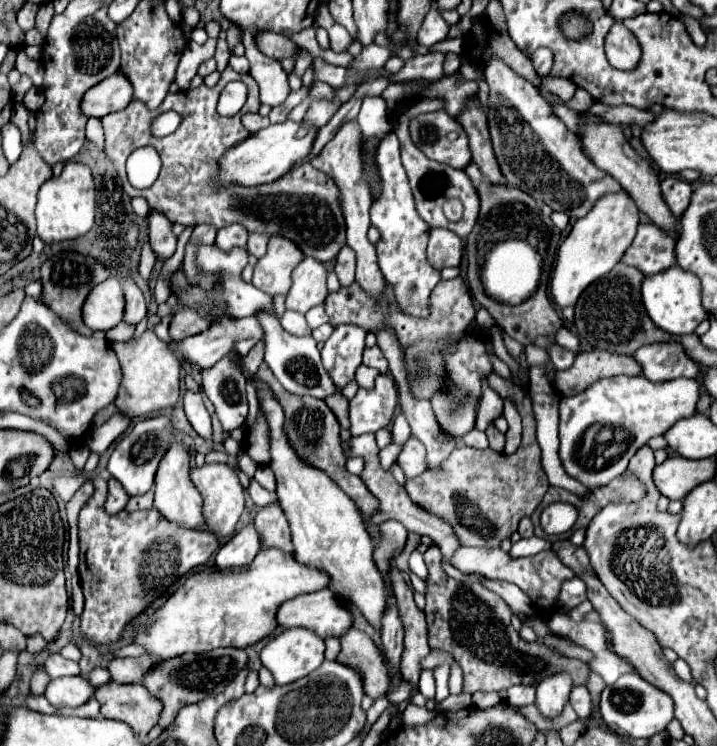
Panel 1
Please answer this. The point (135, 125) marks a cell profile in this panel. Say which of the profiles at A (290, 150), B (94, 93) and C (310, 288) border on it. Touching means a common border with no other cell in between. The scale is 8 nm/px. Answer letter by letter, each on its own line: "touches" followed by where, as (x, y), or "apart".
A: touches (243, 184)
B: touches (117, 110)
C: touches (316, 260)

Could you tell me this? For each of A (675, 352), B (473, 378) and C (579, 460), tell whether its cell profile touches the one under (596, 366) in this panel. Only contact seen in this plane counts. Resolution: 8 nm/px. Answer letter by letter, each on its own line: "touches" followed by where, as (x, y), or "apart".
A: touches (639, 363)
B: apart
C: touches (600, 380)

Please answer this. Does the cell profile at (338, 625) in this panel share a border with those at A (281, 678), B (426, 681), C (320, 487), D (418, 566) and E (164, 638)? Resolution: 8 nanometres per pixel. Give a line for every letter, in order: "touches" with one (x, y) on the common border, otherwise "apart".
A: touches (306, 628)
B: apart
C: touches (337, 596)
D: apart
E: touches (293, 598)

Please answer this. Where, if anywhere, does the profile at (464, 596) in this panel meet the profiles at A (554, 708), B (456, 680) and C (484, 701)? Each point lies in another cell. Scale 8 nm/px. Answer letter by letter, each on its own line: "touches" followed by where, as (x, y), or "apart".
A: touches (558, 672)
B: touches (462, 673)
C: touches (485, 691)

